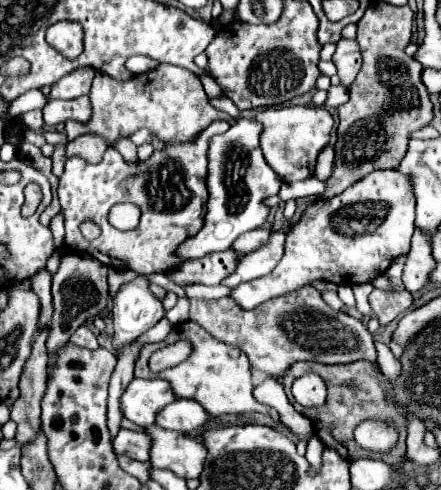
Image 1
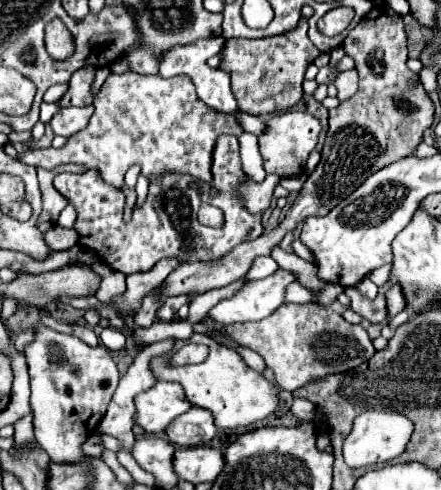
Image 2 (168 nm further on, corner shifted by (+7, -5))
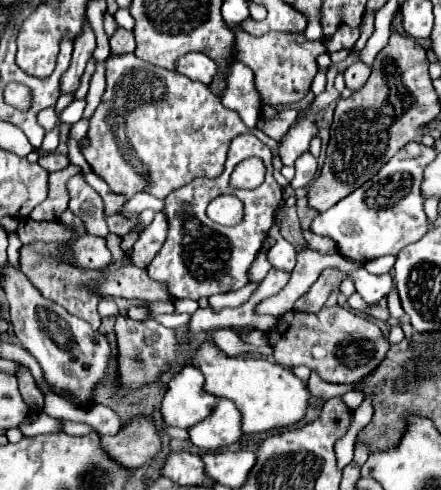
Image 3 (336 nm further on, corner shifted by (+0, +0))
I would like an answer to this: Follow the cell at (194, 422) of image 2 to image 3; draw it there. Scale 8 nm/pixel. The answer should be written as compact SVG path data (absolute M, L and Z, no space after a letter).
M220 398L216 404L216 410L204 422L198 422L196 426L188 428L190 440L194 446L204 448L204 450L218 450L224 448L236 440L240 440L242 430L240 430L240 412L236 406Z

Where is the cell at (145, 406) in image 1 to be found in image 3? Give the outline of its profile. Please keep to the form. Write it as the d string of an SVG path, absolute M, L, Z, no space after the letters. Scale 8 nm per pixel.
M184 366L182 372L172 376L160 402L160 412L166 426L190 428L212 412L216 398L204 392L202 384L204 376L192 366Z

